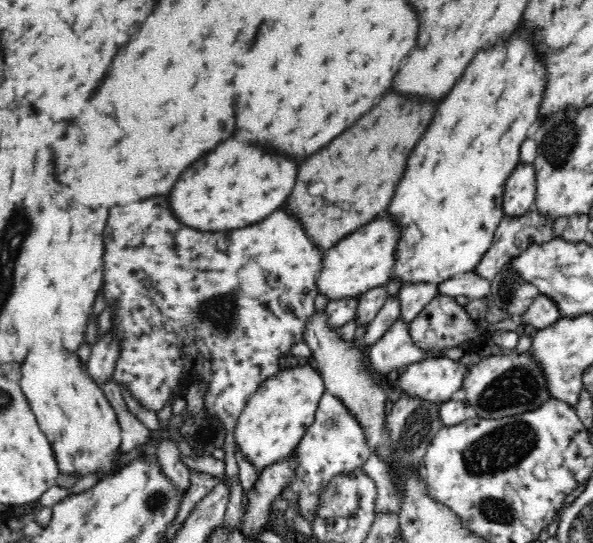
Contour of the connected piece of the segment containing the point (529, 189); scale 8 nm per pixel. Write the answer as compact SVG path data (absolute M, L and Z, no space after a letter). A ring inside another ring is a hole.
M522 163L510 173L503 196L505 216L518 218L535 205L537 194L536 173L533 164Z

